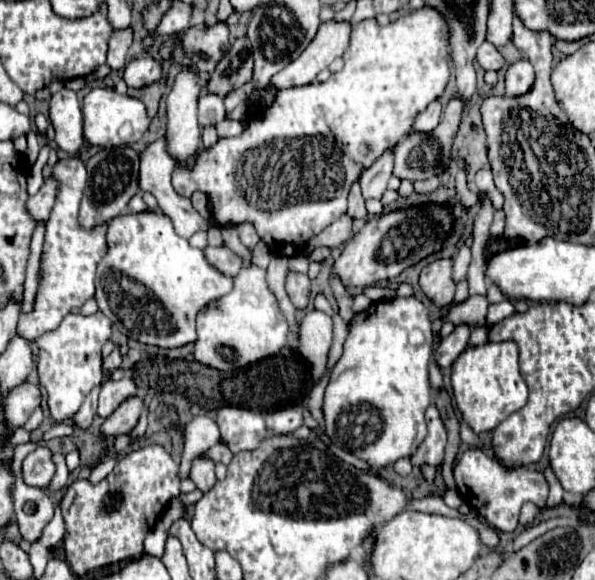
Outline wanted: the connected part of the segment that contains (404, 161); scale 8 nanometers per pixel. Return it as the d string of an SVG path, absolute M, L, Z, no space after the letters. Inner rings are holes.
M453 96L449 100L447 108L445 108L443 122L433 132L429 132L429 134L411 134L411 136L403 138L397 144L393 176L407 178L407 180L423 180L423 178L429 178L433 174L441 174L449 166L449 160L451 160L451 146L453 146L453 138L459 130L463 106L465 106L465 100L461 96Z

